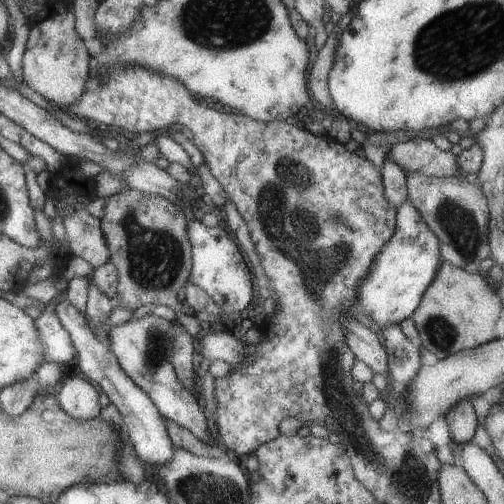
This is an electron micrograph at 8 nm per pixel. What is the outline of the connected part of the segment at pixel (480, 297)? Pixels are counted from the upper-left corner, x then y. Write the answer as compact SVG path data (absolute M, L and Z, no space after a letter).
M442 260L437 275L424 291L423 299L411 318L422 339L421 345L439 359L445 359L452 353L472 350L478 345L496 339L494 325L501 314L501 300L486 284L486 276L463 271Z

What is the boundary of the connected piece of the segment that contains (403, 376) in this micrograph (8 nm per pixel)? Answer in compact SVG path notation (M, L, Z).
M400 325L384 326L382 336L393 386L407 393L409 382L417 375L422 364L418 347L402 332Z

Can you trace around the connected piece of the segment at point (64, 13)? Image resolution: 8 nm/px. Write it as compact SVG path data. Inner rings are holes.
M69 1L44 2L42 10L27 18L30 22L29 39L23 54L23 82L26 82L32 90L44 96L58 108L66 108L78 102L81 94L86 90L86 83L89 81L92 72L92 56L86 48L85 42L78 34L75 25L75 13Z

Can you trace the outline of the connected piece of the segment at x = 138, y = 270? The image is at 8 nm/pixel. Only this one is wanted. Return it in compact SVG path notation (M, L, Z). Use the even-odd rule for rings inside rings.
M128 188L106 198L101 227L118 271L118 306L136 310L154 303L170 306L176 314L183 312L178 290L189 281L193 267L187 224L184 212L160 195Z

